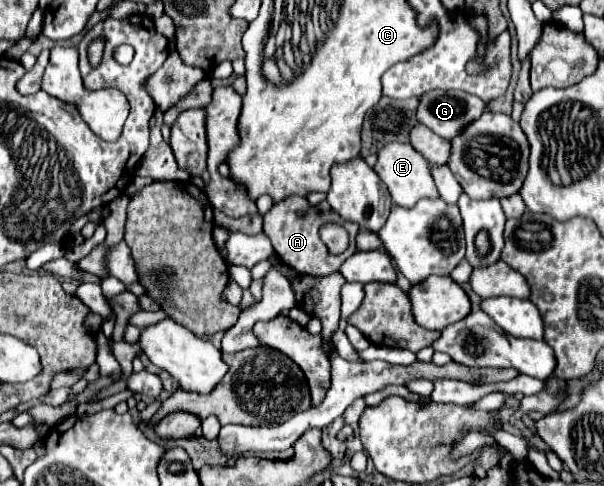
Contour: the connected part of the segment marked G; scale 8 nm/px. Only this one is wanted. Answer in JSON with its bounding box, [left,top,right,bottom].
[417,90,485,140]

